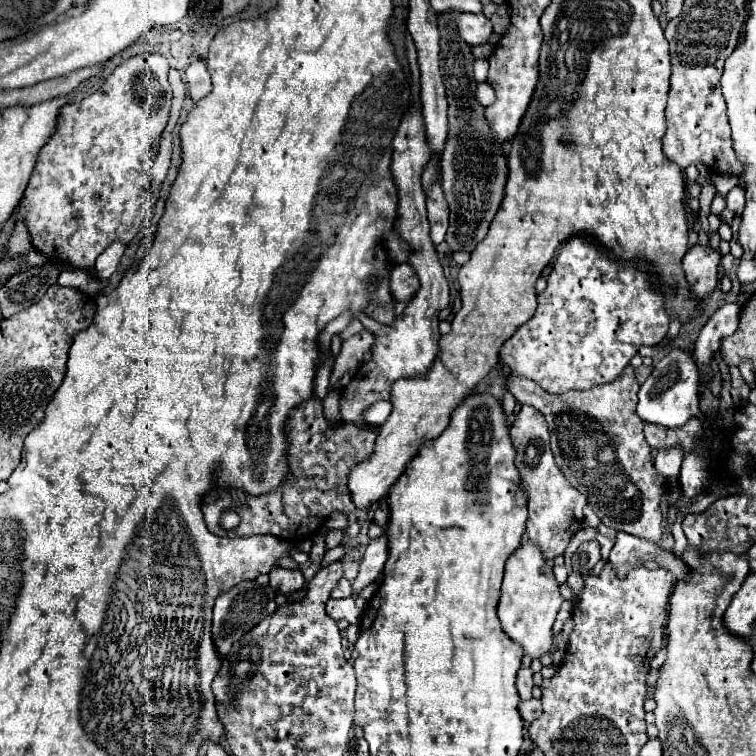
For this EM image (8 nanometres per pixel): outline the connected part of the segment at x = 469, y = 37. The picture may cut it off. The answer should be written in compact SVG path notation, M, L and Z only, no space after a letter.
M463 13L457 19L457 27L459 27L461 39L465 39L469 45L481 45L493 33L493 25L483 13L475 13L475 15L473 13Z

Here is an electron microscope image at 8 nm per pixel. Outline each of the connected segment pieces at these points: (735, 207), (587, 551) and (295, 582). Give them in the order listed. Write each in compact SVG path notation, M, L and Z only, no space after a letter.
M733 187L725 195L725 201L727 201L727 209L731 209L735 215L741 215L745 207L745 191L741 187Z
M585 541L571 557L575 573L587 573L601 561L601 545L597 541Z
M279 567L269 575L269 579L271 579L269 585L285 597L291 597L295 591L301 591L305 587L305 579L301 571L289 571L289 569Z

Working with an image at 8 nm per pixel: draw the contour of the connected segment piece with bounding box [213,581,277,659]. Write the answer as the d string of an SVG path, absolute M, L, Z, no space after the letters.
M243 581L237 585L237 589L231 589L229 593L223 593L217 597L213 607L213 639L217 645L217 651L221 653L221 659L229 653L231 645L239 641L249 629L259 625L263 619L271 617L275 613L275 593L271 587L263 587L257 581Z

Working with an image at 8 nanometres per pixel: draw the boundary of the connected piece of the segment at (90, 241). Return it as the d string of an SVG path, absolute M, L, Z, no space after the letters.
M143 53L125 59L105 83L79 103L65 105L57 117L55 133L37 155L31 181L25 189L17 219L25 219L31 243L49 259L69 261L77 269L93 267L97 255L113 241L129 243L153 217L153 211L139 211L149 199L147 167L159 151L161 133L169 119L171 87L167 83L169 63L161 53Z

